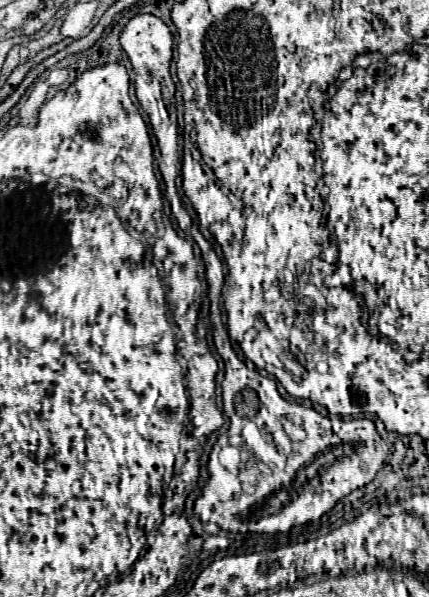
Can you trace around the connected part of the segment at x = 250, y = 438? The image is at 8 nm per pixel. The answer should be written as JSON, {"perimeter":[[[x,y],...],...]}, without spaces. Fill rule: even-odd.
{"perimeter":[[[205,250],[205,252],[209,252],[208,257],[204,258],[204,263],[207,284],[209,284],[209,300],[211,300],[213,340],[225,366],[225,376],[221,384],[223,410],[229,416],[230,426],[227,433],[218,438],[217,446],[215,443],[209,454],[209,464],[207,464],[209,480],[205,488],[201,490],[201,496],[195,500],[195,516],[203,524],[213,522],[221,530],[227,530],[227,532],[259,532],[259,534],[289,532],[293,526],[319,520],[349,492],[369,484],[375,478],[377,470],[383,466],[389,446],[381,440],[373,420],[329,418],[313,408],[306,408],[296,402],[288,402],[280,396],[275,380],[263,378],[259,372],[249,370],[241,360],[237,360],[237,354],[231,346],[228,332],[221,320],[221,310],[219,310],[221,286],[225,281],[223,264],[213,250]]]}

